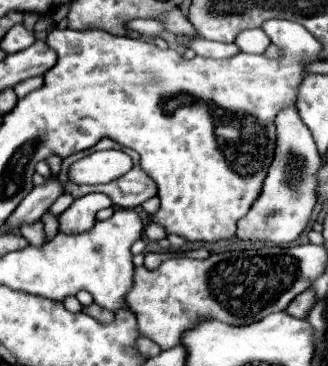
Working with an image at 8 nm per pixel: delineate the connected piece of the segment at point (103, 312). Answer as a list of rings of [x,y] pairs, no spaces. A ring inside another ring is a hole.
[[[95,302],[83,308],[83,312],[102,323],[109,323],[114,319],[114,314],[112,312],[100,307]]]

